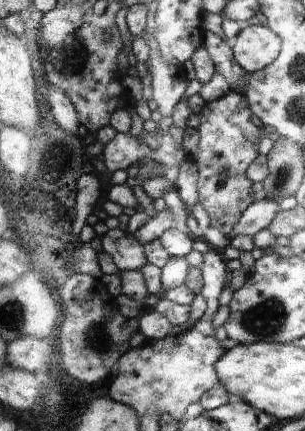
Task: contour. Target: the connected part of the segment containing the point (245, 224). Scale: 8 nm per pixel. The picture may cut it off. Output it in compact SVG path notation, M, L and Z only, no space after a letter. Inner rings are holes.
M261 196L257 199L245 214L242 221L234 229L235 235L257 235L263 229L271 227L271 224L277 219L278 213L281 213L281 207L275 199L268 199Z

